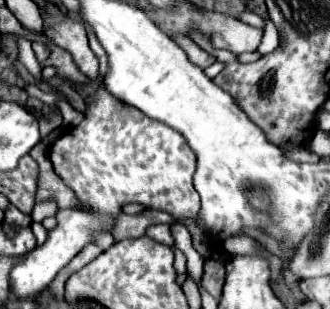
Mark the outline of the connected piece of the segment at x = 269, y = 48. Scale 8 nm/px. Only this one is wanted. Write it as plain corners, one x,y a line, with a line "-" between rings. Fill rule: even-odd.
266,20
266,28
264,28
264,38
262,38
262,44
258,46
258,52
260,54
268,54
274,51
280,45
280,35
276,26

